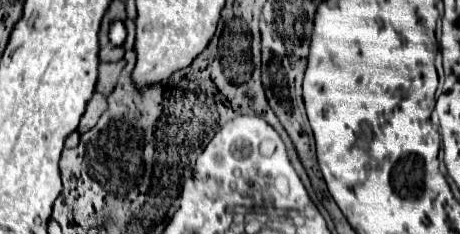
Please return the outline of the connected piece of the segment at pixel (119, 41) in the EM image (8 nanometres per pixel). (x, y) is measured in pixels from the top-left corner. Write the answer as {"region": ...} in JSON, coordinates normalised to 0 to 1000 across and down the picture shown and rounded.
{"region":[[[250,90],[241,107],[241,132],[237,132],[237,175],[250,192],[250,201],[263,201],[272,184],[272,158],[276,158],[276,132],[272,132],[272,107],[263,90]]]}

